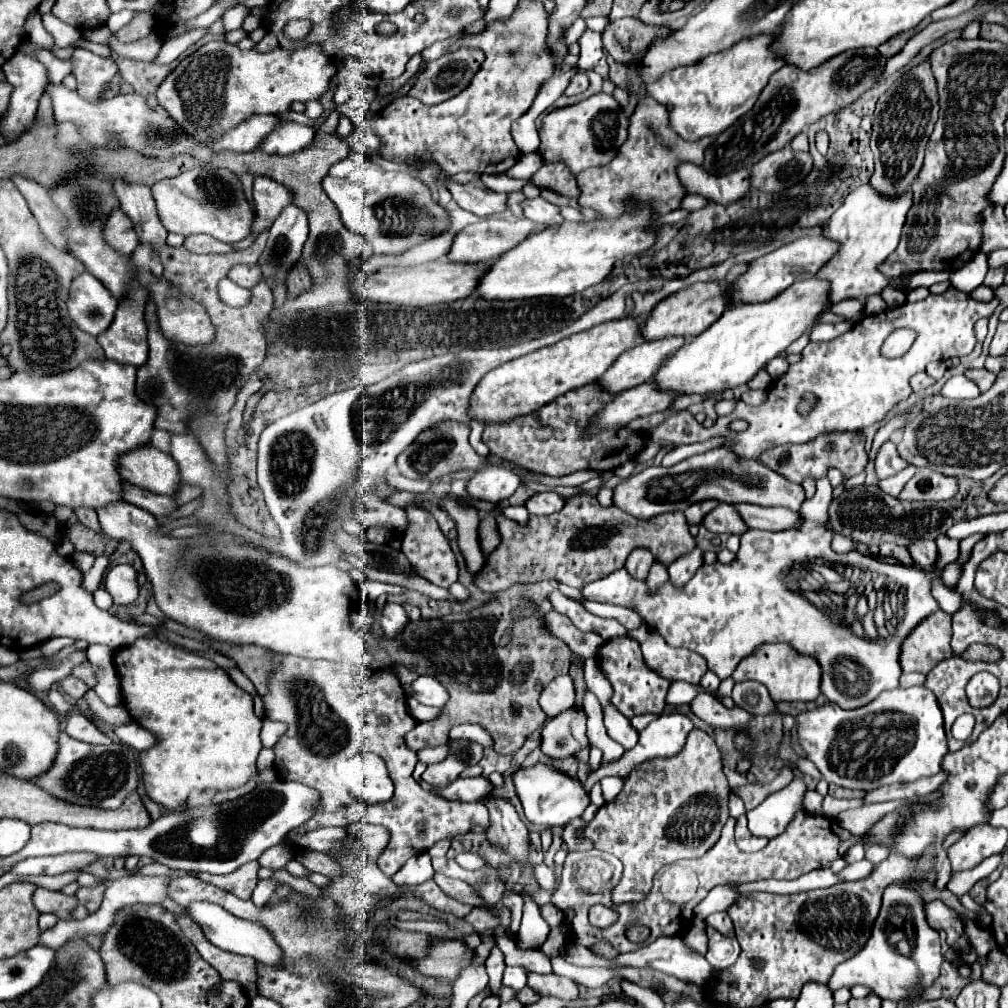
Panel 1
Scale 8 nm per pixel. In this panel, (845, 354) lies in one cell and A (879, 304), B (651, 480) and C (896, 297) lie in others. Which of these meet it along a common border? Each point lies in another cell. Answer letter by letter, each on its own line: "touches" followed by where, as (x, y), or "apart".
A: touches (877, 313)
B: touches (740, 456)
C: touches (898, 305)

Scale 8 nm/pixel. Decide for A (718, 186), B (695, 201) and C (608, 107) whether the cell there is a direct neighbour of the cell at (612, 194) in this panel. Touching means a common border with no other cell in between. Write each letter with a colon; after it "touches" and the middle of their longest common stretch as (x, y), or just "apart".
A: touches (680, 178)
B: touches (681, 200)
C: touches (614, 156)

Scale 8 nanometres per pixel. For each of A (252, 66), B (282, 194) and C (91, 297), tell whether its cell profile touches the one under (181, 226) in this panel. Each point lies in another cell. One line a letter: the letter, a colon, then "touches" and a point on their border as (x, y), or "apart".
A: apart
B: touches (250, 230)
C: apart

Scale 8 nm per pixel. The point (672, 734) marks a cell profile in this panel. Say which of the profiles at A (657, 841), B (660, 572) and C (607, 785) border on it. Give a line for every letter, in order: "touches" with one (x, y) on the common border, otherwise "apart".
A: touches (663, 757)
B: apart
C: touches (611, 775)

